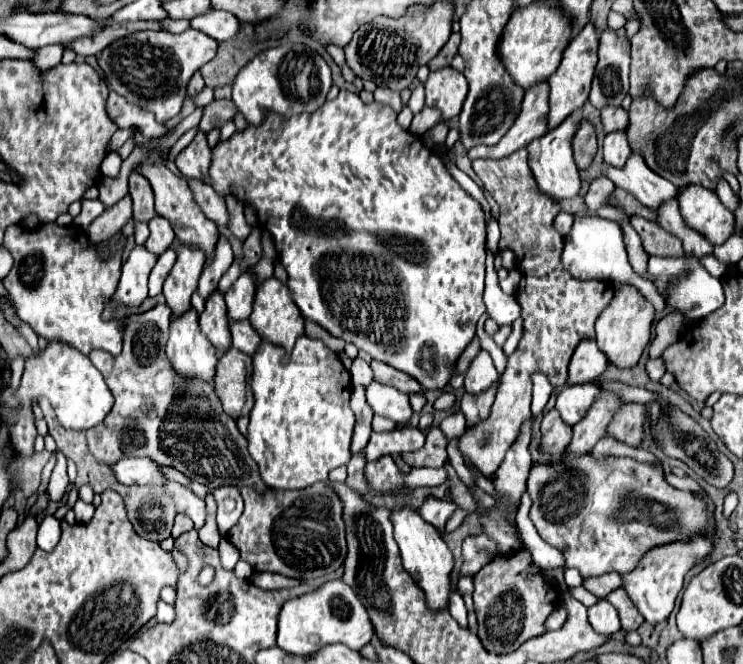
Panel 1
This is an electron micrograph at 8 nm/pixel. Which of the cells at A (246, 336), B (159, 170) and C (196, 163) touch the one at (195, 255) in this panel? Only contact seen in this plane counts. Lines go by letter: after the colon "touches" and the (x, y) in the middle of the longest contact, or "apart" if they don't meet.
A: apart
B: touches (195, 246)
C: apart

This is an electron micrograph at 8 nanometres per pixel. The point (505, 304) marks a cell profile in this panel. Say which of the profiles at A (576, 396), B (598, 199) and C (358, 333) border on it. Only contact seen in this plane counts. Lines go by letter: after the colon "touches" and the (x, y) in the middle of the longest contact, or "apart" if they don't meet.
A: apart
B: apart
C: touches (484, 278)

